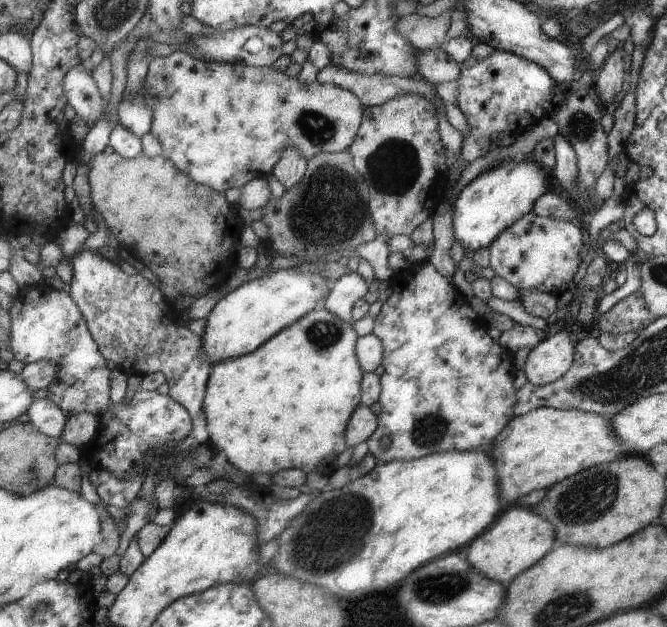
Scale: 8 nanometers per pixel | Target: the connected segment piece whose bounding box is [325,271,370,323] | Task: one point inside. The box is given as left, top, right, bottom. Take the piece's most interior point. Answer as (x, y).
(346, 291)

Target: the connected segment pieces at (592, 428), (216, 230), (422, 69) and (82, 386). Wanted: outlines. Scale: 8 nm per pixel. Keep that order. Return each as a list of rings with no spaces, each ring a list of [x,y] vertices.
[[[540,407],[510,419],[493,442],[489,454],[496,461],[498,476],[502,476],[502,500],[506,504],[512,504],[512,500],[519,500],[532,490],[544,490],[580,470],[618,462],[626,456],[622,442],[613,431],[611,417],[552,407]]]
[[[117,152],[98,153],[89,162],[88,182],[91,186],[91,199],[97,212],[102,214],[111,234],[115,234],[120,247],[142,261],[158,276],[160,289],[174,302],[178,296],[204,295],[222,286],[237,269],[236,254],[239,236],[244,228],[239,204],[226,201],[223,192],[194,182],[186,173],[179,170],[163,154],[152,157],[126,159]]]
[[[440,48],[419,52],[417,73],[436,86],[457,79],[461,75],[461,69],[460,65]]]
[[[39,285],[34,294],[15,298],[13,314],[12,348],[18,360],[26,365],[44,359],[55,361],[58,376],[54,386],[47,388],[52,399],[69,416],[81,412],[98,417],[109,407],[110,374],[106,357],[93,339],[88,321],[76,301],[63,290]]]

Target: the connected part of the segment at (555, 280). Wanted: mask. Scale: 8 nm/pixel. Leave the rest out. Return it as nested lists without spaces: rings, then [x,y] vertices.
[[[532,210],[489,244],[489,266],[520,291],[539,290],[556,295],[562,284],[573,280],[582,262],[582,242],[582,230],[573,221],[541,217]]]

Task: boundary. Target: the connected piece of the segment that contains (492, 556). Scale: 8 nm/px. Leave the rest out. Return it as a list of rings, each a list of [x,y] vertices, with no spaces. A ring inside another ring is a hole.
[[[514,504],[502,513],[477,539],[472,540],[466,548],[466,558],[484,576],[508,585],[527,568],[536,564],[546,552],[552,548],[554,530],[550,522],[540,518],[533,510],[526,512],[526,508],[518,508]]]

